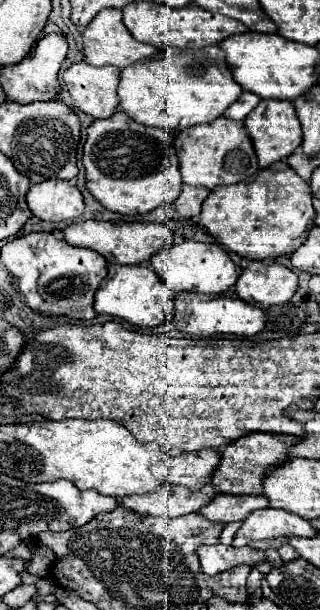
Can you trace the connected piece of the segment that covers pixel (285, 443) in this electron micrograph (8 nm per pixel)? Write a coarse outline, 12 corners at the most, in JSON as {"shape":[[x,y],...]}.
{"shape":[[252,433],[228,443],[212,485],[262,495],[268,467],[292,459],[292,435]]}

